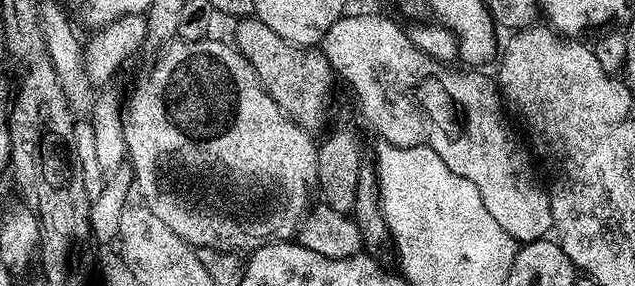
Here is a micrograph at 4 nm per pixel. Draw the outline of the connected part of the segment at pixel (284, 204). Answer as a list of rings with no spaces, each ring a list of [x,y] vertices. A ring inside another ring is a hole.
[[[175,39],[158,54],[155,66],[148,77],[143,77],[135,85],[135,93],[125,97],[125,108],[122,110],[124,141],[127,144],[129,164],[134,172],[134,184],[141,201],[153,211],[162,223],[171,231],[175,231],[181,239],[194,247],[202,249],[217,249],[220,251],[254,251],[272,241],[286,241],[296,236],[297,230],[303,224],[309,213],[307,204],[311,201],[314,189],[318,186],[317,149],[318,142],[308,130],[302,129],[294,119],[284,113],[282,107],[267,94],[253,67],[244,59],[238,49],[223,41],[187,41]],[[174,83],[179,89],[179,125],[167,125],[167,113],[163,113],[163,89]]]

